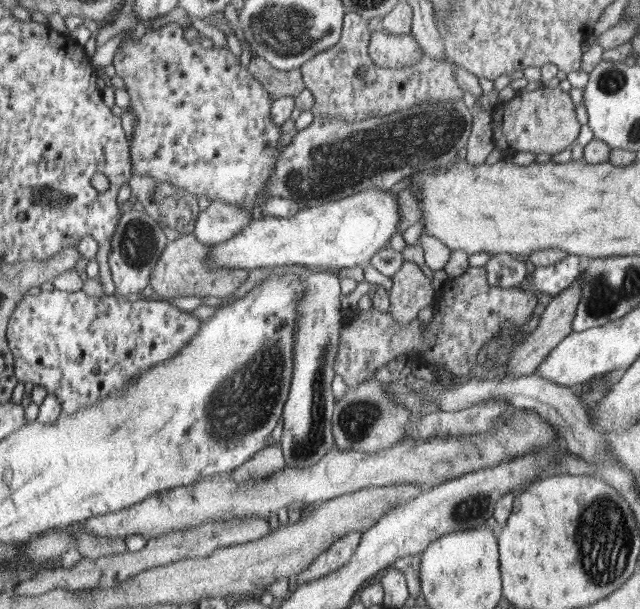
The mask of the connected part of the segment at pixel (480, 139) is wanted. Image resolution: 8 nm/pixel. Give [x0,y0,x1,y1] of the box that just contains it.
[462,97,494,167]

